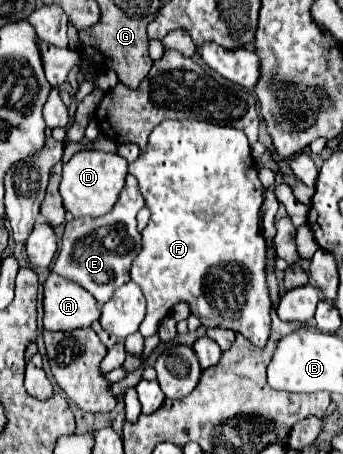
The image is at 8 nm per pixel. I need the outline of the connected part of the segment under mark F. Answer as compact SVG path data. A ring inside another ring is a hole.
M165 120L151 132L151 136L148 139L147 152L143 156L139 156L135 162L129 164L129 174L133 174L139 180L139 188L141 188L141 194L145 198L145 206L151 212L149 224L141 232L141 236L143 236L141 252L137 254L137 258L131 264L131 280L141 288L141 292L143 292L143 296L147 300L147 314L145 314L145 320L141 322L141 326L139 326L139 332L145 338L155 334L157 328L159 328L159 322L169 314L169 310L177 302L187 302L191 306L191 312L201 320L203 326L231 328L235 332L241 332L255 346L263 348L267 338L269 338L269 322L271 322L271 318L269 318L271 302L269 302L267 284L265 284L265 238L259 232L259 224L257 224L265 188L261 186L261 182L257 178L257 168L253 168L251 148L249 148L245 132L241 132L237 128L231 128L231 126L217 126L217 124L199 122L199 120Z

